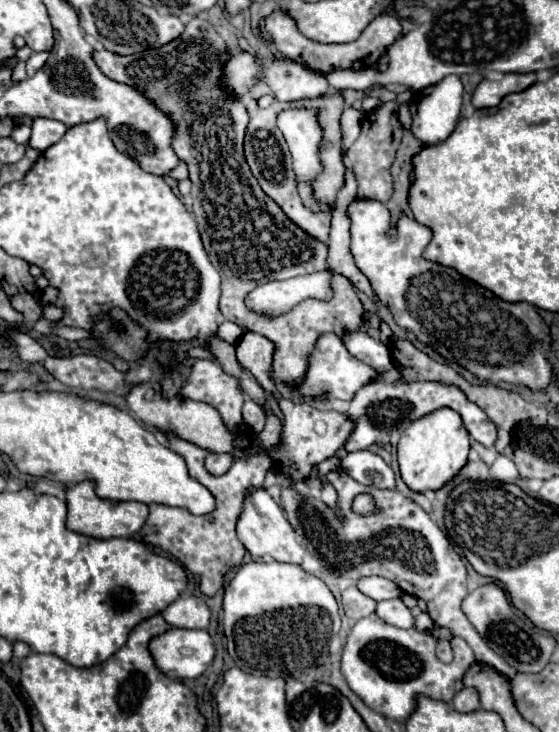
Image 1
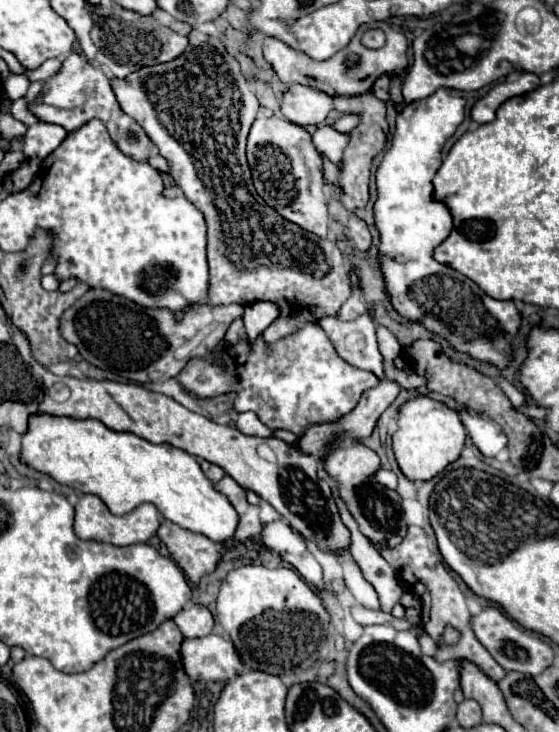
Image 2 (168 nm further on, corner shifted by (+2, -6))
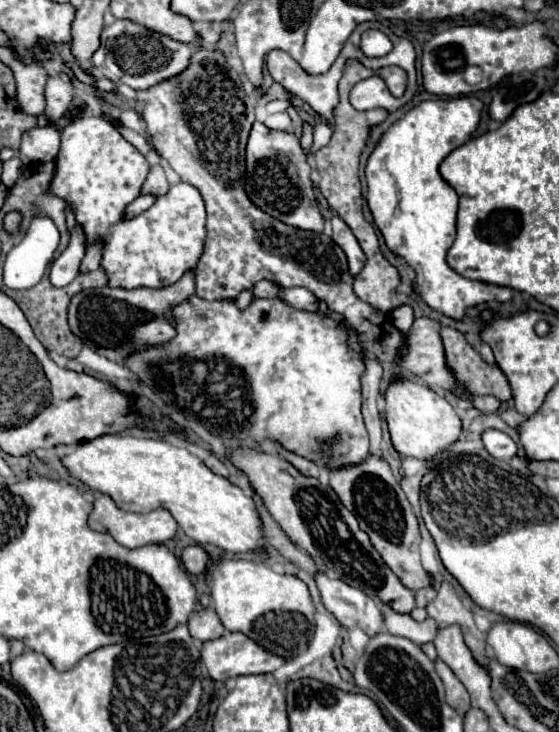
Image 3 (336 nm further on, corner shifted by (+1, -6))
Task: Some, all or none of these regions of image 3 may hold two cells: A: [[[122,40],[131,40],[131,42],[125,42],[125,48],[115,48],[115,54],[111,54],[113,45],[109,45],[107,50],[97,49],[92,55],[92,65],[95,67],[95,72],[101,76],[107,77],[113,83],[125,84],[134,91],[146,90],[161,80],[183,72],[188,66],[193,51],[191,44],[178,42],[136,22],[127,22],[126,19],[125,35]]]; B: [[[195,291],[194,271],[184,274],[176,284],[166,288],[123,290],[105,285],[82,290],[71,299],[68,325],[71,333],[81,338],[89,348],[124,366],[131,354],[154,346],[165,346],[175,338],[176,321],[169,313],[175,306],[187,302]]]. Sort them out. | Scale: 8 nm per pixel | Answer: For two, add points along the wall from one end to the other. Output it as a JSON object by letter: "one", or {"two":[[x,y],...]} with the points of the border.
{"A":"one","B":"one"}

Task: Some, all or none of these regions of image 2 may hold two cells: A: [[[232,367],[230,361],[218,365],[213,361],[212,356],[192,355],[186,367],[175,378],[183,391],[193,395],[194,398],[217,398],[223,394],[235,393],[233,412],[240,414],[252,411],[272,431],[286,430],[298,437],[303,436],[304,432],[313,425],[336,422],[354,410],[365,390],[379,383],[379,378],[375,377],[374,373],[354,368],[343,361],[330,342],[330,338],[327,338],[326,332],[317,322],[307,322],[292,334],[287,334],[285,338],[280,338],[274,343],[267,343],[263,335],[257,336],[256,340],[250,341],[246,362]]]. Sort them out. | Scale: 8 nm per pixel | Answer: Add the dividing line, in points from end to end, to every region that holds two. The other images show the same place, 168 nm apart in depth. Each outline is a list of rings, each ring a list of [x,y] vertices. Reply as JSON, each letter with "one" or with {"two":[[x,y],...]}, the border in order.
{"A":"one"}

